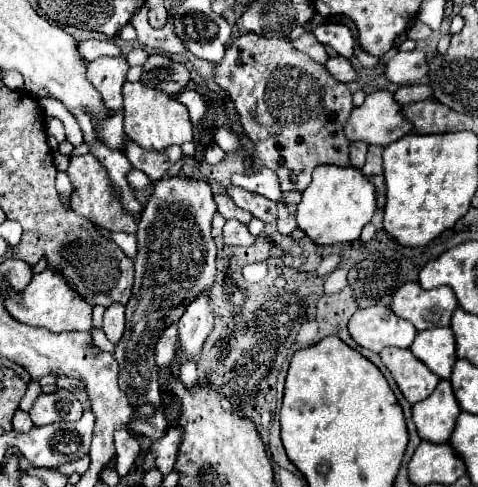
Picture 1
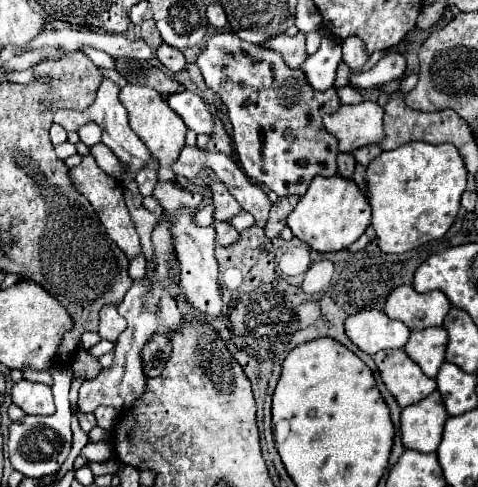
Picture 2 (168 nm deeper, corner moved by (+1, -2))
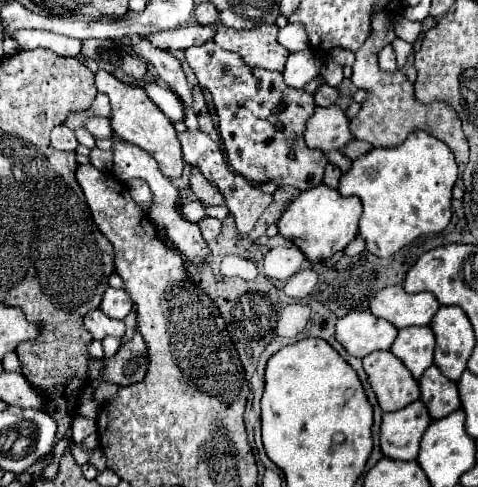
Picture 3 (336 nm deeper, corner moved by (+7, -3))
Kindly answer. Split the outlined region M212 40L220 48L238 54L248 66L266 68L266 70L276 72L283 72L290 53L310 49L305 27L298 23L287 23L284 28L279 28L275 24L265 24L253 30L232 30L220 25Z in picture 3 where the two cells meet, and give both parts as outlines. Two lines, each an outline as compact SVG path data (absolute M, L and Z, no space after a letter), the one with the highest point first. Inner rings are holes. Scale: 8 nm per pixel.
M287 23L284 28L280 28L277 39L289 53L310 49L309 38L302 24Z
M275 24L253 30L232 30L220 25L212 40L220 48L238 54L248 66L283 72L290 53L278 42L279 30Z

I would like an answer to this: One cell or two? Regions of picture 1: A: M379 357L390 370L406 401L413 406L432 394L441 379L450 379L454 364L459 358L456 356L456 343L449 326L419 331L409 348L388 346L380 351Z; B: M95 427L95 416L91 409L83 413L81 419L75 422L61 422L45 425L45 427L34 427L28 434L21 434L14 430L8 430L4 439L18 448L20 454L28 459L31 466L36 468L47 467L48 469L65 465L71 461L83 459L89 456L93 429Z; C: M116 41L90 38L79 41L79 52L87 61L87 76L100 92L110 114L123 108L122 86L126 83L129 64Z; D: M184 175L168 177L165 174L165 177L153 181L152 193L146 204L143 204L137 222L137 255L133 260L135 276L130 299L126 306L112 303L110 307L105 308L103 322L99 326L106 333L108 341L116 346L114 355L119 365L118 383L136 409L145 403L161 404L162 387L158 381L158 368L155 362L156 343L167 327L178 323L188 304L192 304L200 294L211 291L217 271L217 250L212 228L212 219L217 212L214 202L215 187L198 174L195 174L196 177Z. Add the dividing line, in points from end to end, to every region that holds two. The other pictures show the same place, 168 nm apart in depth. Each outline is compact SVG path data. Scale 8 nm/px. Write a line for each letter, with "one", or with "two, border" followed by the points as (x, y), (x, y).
A: two, border (409, 347), (409, 350), (440, 380)
B: one
C: two, border (121, 54), (102, 55), (87, 62)
D: two, border (125, 306), (124, 329), (122, 336), (115, 345)

